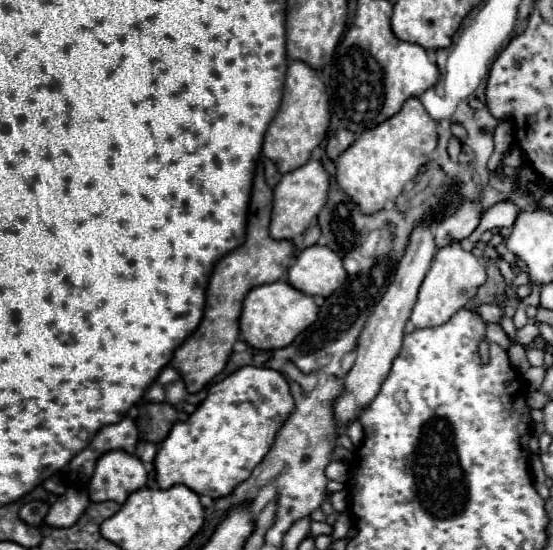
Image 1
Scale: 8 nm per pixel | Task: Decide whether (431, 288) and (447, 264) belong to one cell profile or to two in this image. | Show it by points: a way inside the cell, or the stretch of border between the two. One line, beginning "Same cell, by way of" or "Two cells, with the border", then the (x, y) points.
Same cell, by way of (443, 277)

